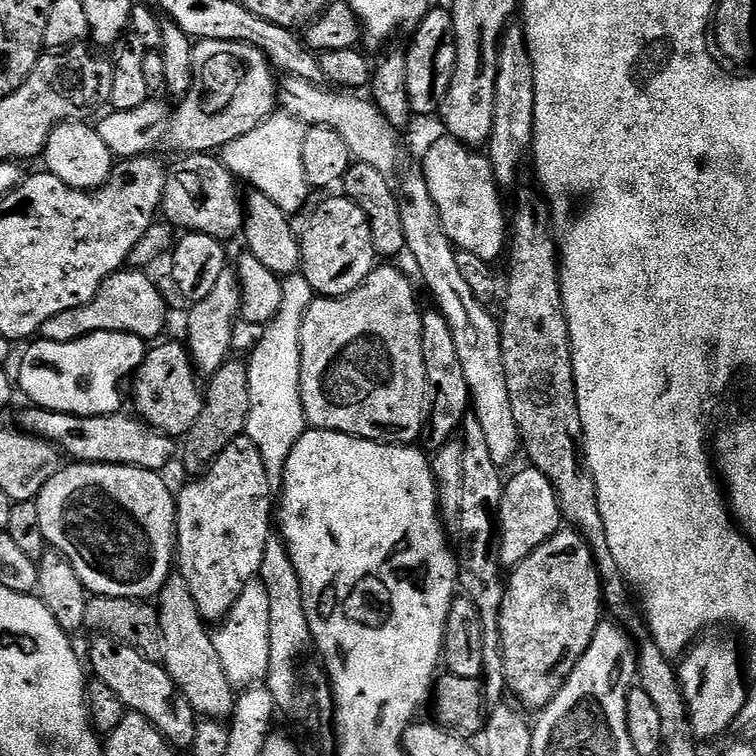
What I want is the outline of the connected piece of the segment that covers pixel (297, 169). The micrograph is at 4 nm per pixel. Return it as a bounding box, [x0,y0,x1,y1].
[222,114,310,214]

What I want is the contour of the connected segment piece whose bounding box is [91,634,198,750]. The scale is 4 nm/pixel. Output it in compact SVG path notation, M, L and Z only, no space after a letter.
M96 634L92 640L92 672L95 679L106 682L118 698L122 698L125 709L137 712L148 719L164 739L177 750L191 749L194 742L194 730L198 723L196 711L186 702L180 692L180 687L170 678L163 663L147 660L138 650L134 650L121 640L114 640L111 636Z

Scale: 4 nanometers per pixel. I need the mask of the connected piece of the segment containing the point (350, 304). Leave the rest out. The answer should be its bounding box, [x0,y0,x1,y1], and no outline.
[300,266,430,446]

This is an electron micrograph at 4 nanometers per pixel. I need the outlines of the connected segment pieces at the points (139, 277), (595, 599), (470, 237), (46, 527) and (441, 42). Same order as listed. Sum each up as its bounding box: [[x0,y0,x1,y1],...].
[[39,270,170,342],[500,526,602,710],[422,138,510,262],[35,462,176,600],[406,7,456,117]]

